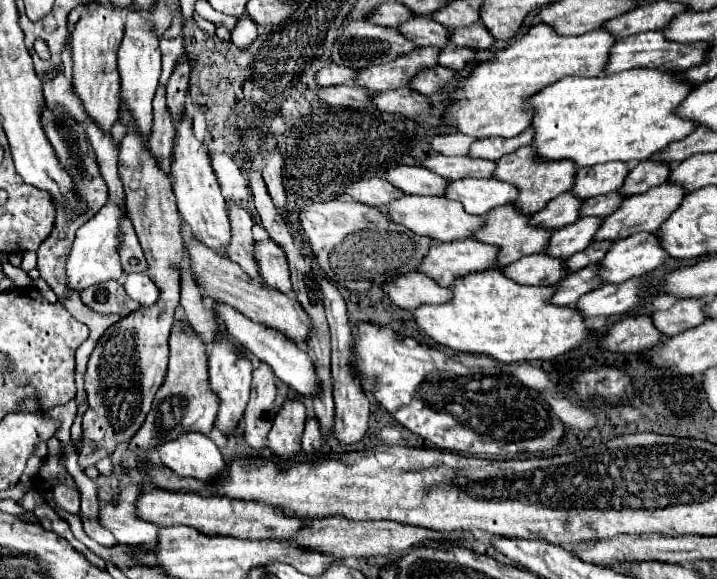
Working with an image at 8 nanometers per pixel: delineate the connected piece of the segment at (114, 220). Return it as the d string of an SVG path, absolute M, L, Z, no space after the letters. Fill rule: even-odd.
M106 203L104 209L100 209L90 221L86 221L76 231L76 241L72 245L72 251L68 255L66 263L66 285L68 289L80 293L90 285L108 281L108 279L120 279L122 277L122 265L120 255L116 251L118 245L118 219L122 217L122 209L116 203Z

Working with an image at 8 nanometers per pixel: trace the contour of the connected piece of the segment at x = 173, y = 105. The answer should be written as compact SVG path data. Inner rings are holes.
M180 57L176 61L172 77L166 83L166 101L168 101L168 109L174 119L178 119L178 115L184 109L188 81L190 81L190 63L186 57Z

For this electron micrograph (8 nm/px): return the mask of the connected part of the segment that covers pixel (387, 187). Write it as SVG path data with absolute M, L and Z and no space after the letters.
M372 177L372 179L360 179L356 183L346 183L344 195L366 205L382 207L386 205L386 201L394 201L394 197L402 197L404 193L398 193L398 189L394 189L388 181Z

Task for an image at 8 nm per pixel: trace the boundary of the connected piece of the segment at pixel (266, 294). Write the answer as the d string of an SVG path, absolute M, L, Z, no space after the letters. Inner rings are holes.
M188 241L186 251L190 257L190 267L192 267L194 279L196 279L198 287L204 291L204 301L208 307L212 301L222 301L222 303L234 305L234 309L242 309L242 313L250 315L250 319L262 321L264 325L270 325L272 329L286 331L288 337L292 337L292 341L296 341L296 343L308 341L310 321L308 321L306 311L296 301L294 293L284 295L284 293L268 287L262 281L254 281L252 277L246 275L246 271L242 273L242 269L236 263L232 263L228 257L222 257L220 253L208 249L206 245L202 245L198 241Z

